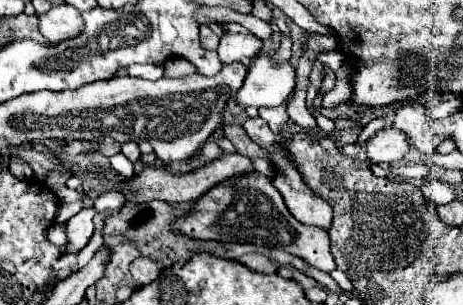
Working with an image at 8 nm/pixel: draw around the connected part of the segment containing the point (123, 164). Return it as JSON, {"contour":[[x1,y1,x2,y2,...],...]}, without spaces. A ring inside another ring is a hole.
{"contour":[[123,153,111,157,111,159,109,159,109,165,111,165,117,173,121,173,121,175,125,175,125,177,131,177,131,175,135,173,135,165,133,165]]}

